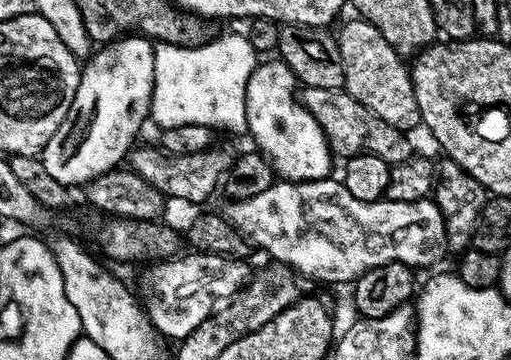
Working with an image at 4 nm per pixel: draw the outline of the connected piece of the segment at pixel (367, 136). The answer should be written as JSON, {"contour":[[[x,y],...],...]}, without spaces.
{"contour":[[[306,86],[300,91],[299,97],[301,103],[311,112],[311,116],[315,116],[319,128],[325,133],[330,150],[338,159],[354,158],[360,153],[374,154],[389,163],[390,167],[395,167],[400,162],[414,157],[415,150],[405,139],[408,138],[406,131],[397,130],[391,124],[387,124],[387,120],[379,120],[375,112],[363,108],[363,104],[346,94],[344,89],[328,90]]]}

